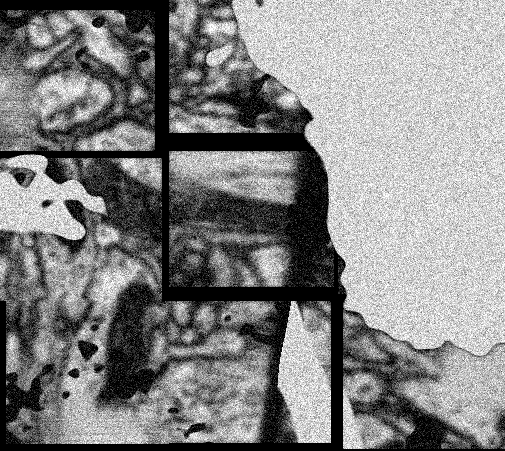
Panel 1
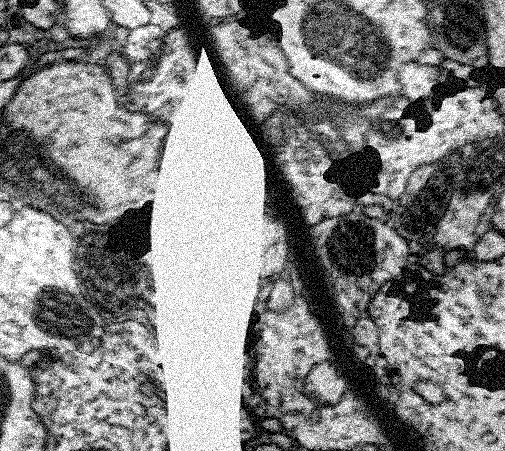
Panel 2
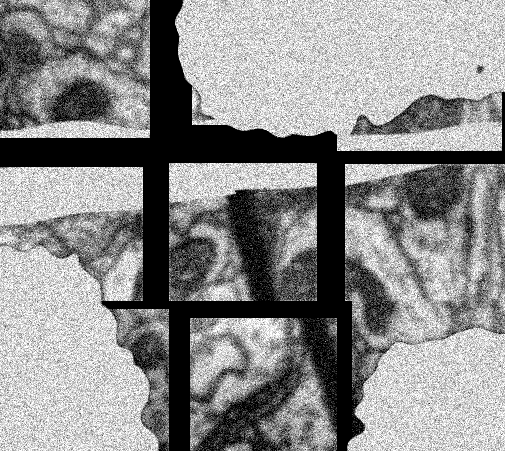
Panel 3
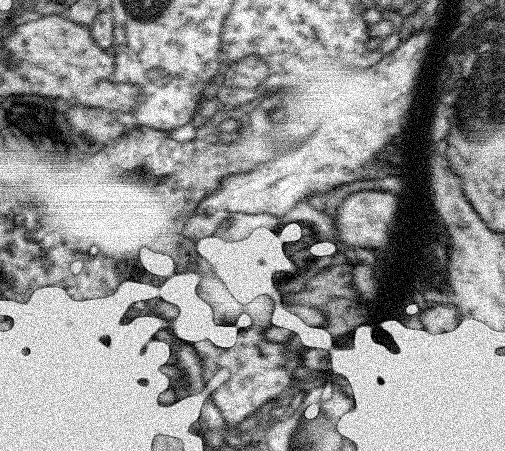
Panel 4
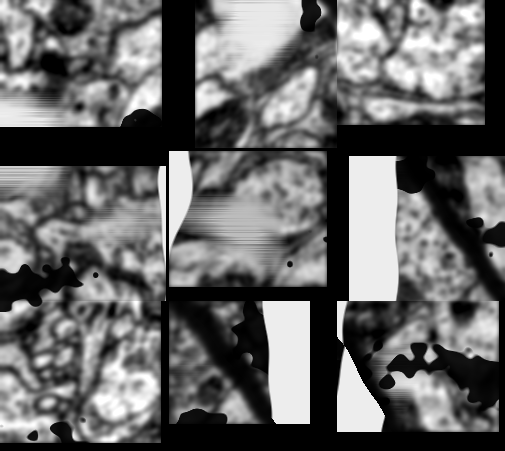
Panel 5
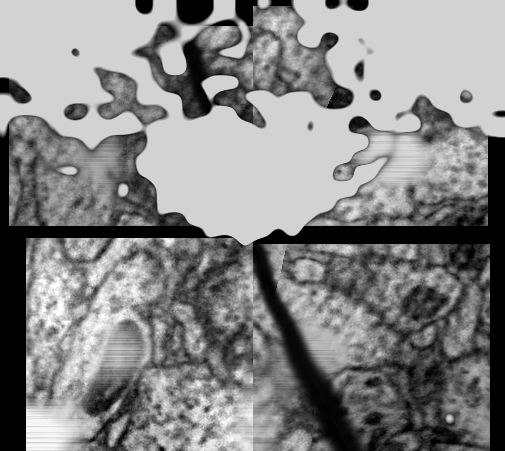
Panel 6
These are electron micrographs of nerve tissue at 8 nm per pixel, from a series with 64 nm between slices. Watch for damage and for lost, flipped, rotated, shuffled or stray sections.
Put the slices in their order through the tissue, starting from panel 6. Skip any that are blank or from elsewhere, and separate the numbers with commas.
6, 5, 1, 4, 3, 2

